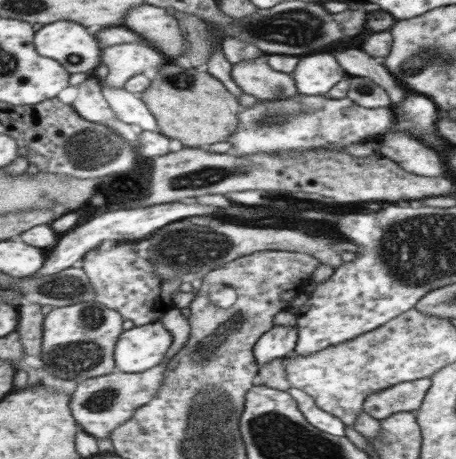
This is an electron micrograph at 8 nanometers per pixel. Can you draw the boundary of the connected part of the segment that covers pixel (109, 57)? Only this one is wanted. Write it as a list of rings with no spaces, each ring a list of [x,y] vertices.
[[[123,43],[106,48],[102,63],[109,71],[103,79],[104,83],[118,89],[124,87],[133,76],[145,73],[149,67],[159,70],[167,64],[159,51],[139,43]]]

